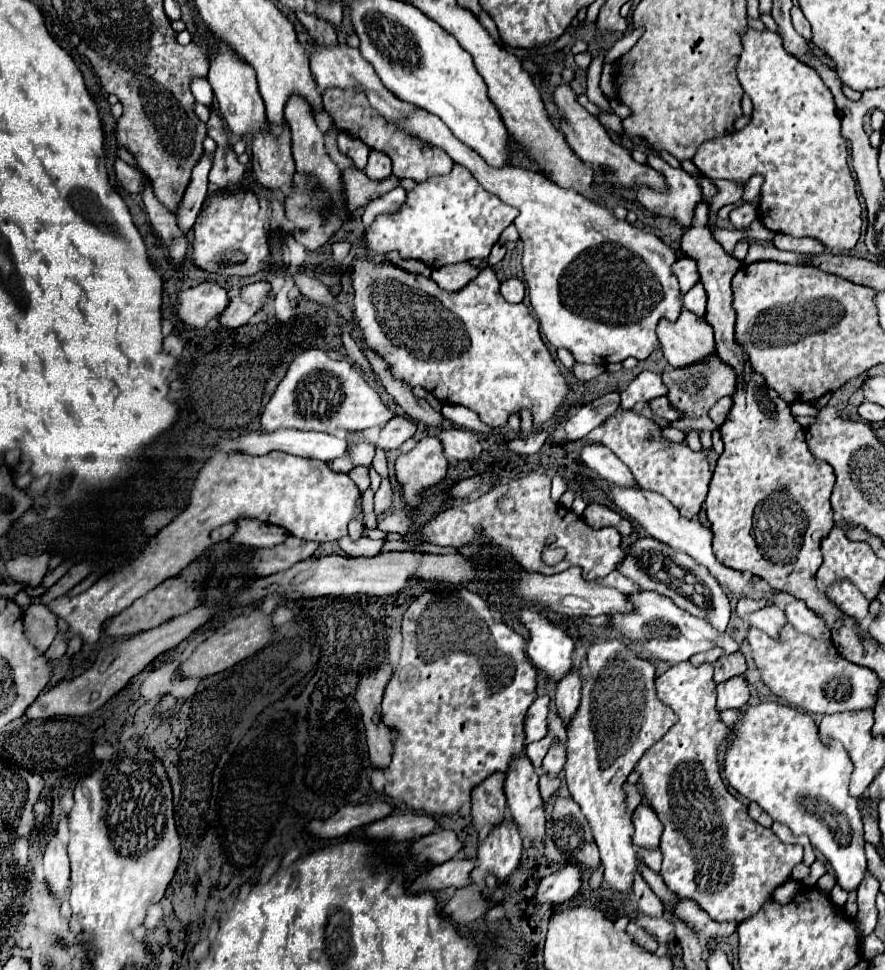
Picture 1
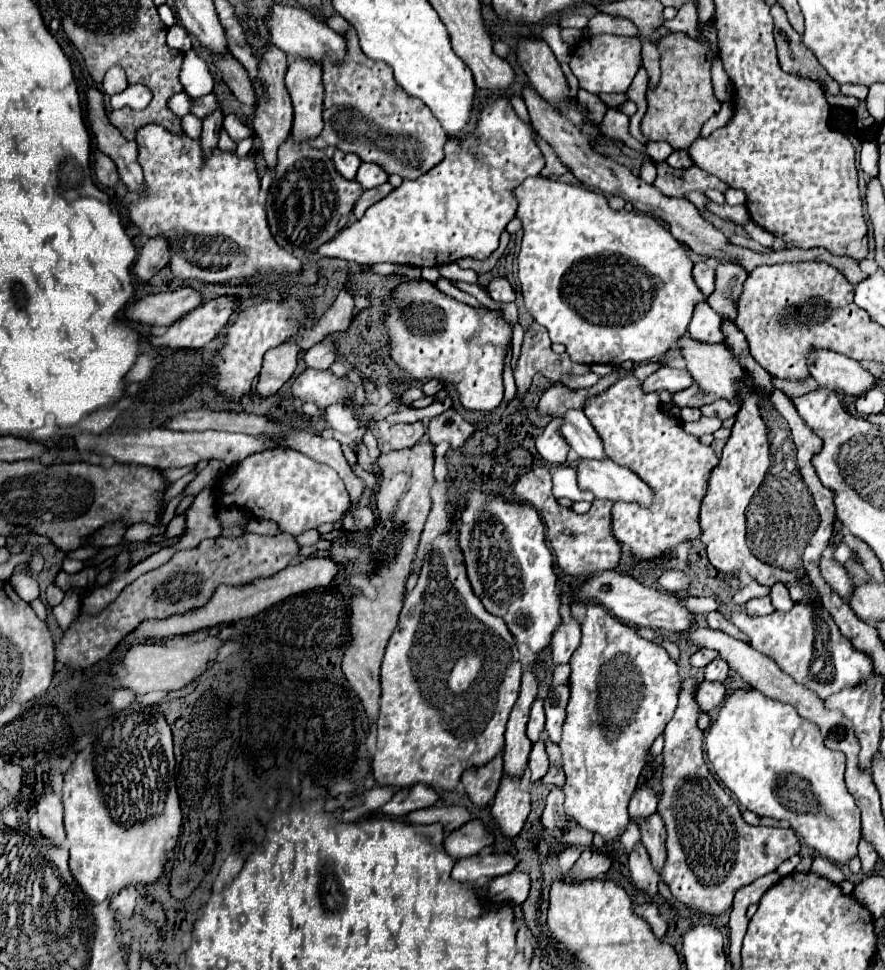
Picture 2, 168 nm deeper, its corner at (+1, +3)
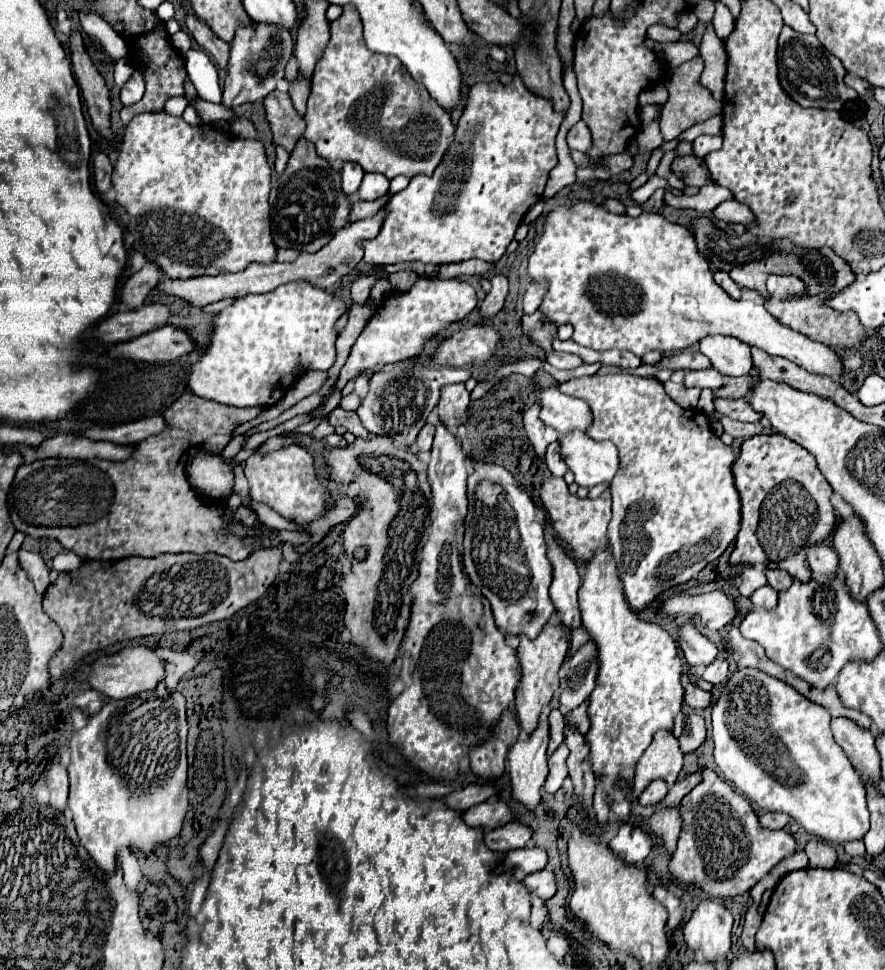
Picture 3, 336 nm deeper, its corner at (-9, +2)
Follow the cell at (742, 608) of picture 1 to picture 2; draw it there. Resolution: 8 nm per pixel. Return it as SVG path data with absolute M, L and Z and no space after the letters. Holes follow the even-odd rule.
M751 581L749 585L741 587L741 589L733 595L733 603L735 603L735 605L745 605L745 601L749 601L749 599L753 599L753 597L763 597L763 595L769 595L769 587L759 585L757 581Z

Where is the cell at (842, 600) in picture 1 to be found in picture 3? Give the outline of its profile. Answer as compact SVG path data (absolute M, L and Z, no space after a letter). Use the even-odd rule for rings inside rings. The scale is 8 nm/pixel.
M815 546L807 554L807 564L819 582L827 582L839 572L839 556L829 546Z

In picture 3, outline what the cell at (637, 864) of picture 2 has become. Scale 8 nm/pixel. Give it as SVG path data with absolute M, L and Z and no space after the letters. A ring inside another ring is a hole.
M671 808L671 810L661 810L655 812L649 822L647 822L647 832L651 836L657 836L663 842L663 848L669 856L673 856L675 846L677 846L677 836L681 830L681 816L679 816L679 808Z

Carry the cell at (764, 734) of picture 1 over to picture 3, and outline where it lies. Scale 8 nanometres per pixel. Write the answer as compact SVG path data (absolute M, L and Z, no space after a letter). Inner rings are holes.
M737 670L727 680L719 700L713 704L713 740L715 764L725 780L759 808L783 812L797 820L809 834L833 844L861 840L869 830L869 810L865 804L865 788L843 748L833 740L829 728L831 714L803 698L789 684L763 674L761 670Z

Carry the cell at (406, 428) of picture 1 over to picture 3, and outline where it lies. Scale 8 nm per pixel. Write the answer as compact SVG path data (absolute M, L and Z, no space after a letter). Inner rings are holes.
M425 424L413 444L415 450L421 450L421 452L429 452L431 450L431 442L433 442L433 434L435 434L435 426L431 424Z

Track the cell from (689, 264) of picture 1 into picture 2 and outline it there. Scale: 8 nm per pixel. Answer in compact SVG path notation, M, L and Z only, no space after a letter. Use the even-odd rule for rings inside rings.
M705 261L695 263L695 267L693 267L693 279L695 279L695 283L699 285L699 289L707 297L715 291L715 269L709 263L705 263Z

